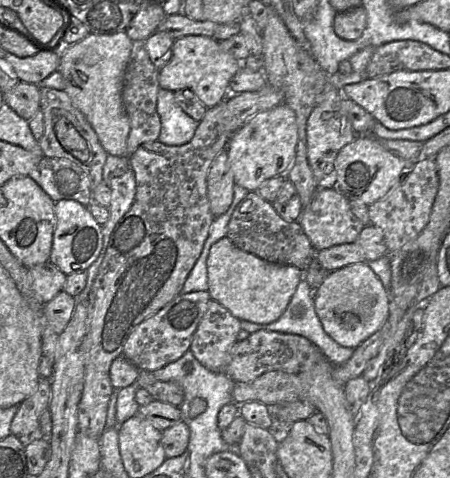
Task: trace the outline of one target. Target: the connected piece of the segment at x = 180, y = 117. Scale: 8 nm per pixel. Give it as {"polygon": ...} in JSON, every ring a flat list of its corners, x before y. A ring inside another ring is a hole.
{"polygon":[[159,89,157,112,161,120,161,131,157,140,168,146,180,146,191,141,199,122,177,105,174,91]]}

